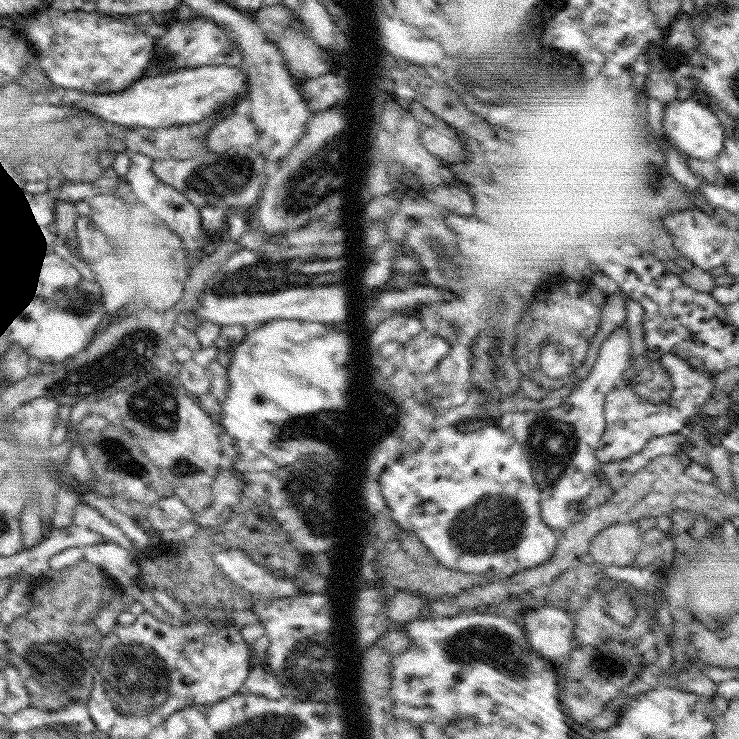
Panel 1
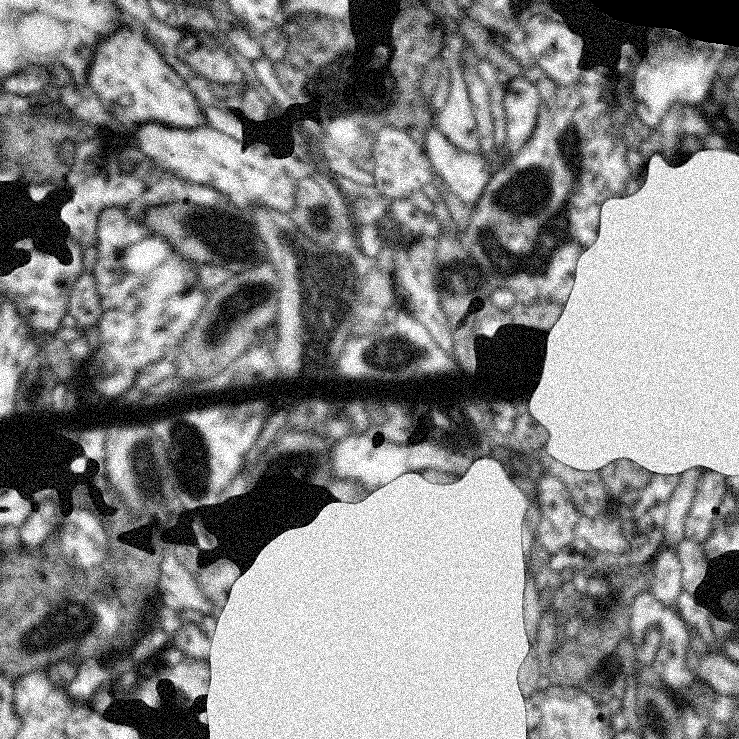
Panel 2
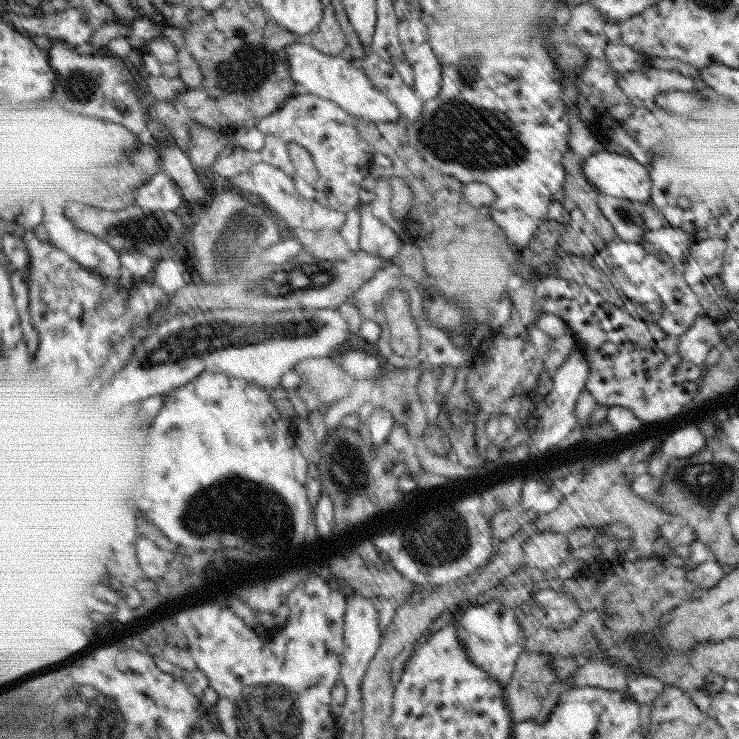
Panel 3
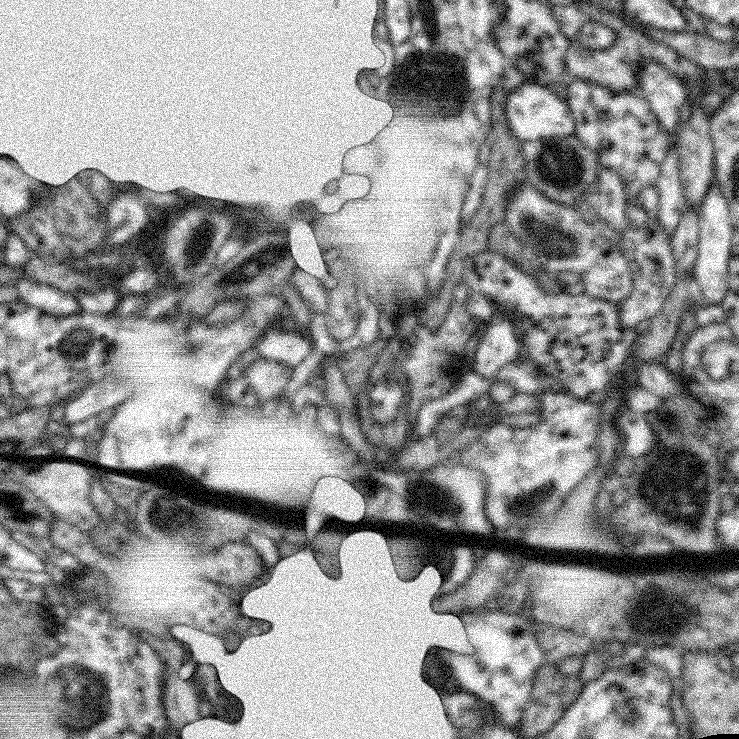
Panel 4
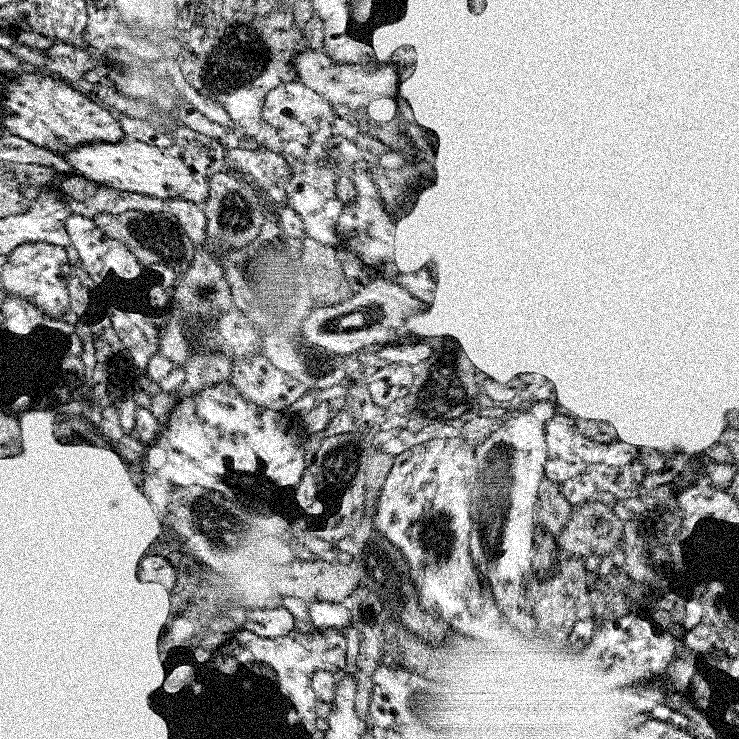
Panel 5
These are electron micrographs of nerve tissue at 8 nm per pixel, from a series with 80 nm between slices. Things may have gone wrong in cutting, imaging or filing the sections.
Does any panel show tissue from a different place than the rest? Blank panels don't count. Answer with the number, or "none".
none

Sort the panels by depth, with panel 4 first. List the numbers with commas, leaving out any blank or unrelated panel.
4, 3, 1, 5, 2

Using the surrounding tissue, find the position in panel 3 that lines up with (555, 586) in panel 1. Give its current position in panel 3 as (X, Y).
(495, 591)

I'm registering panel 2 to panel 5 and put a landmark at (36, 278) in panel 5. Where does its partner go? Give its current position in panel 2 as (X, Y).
(38, 271)

